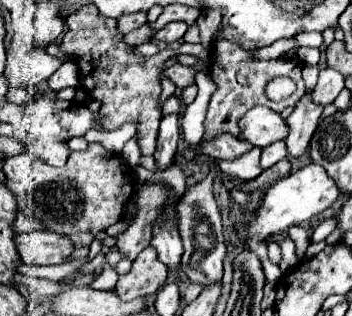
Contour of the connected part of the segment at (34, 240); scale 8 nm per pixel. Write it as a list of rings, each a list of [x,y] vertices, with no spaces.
[[[32,231],[16,235],[20,257],[28,265],[58,265],[72,257],[74,243],[60,233]]]

